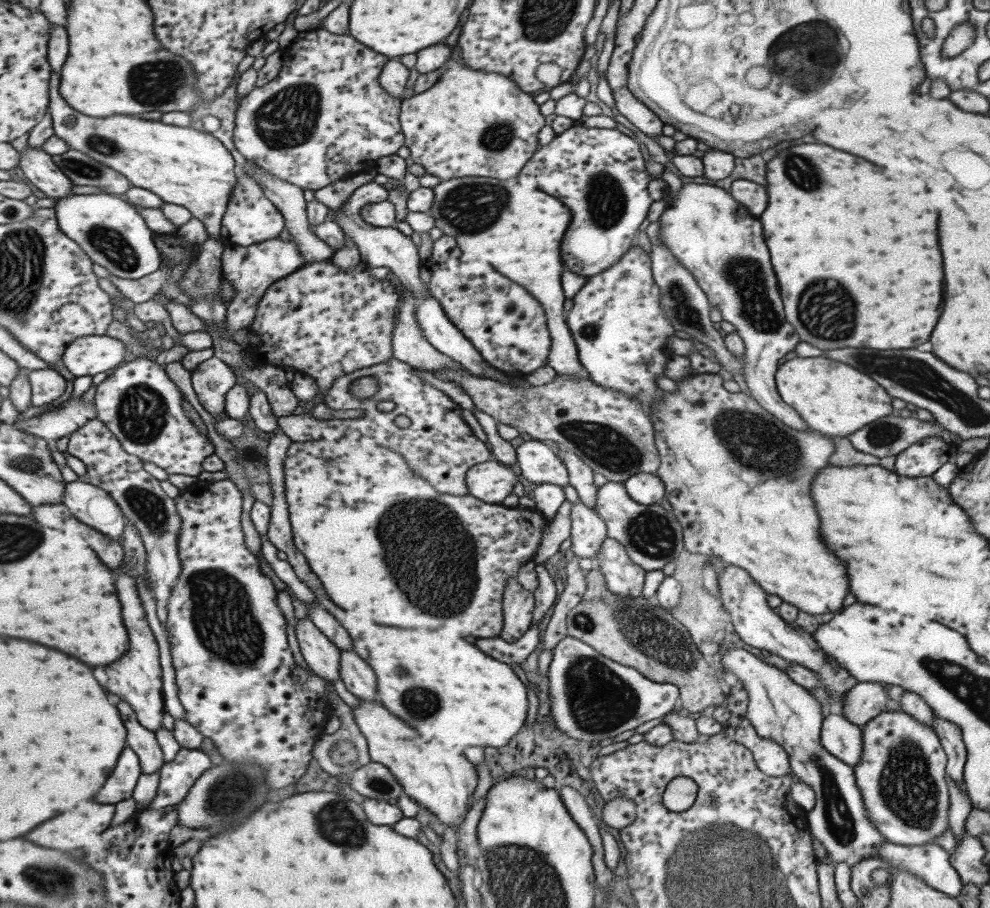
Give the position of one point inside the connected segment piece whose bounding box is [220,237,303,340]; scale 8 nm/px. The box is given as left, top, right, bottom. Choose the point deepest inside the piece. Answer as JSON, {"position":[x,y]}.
{"position":[252,268]}

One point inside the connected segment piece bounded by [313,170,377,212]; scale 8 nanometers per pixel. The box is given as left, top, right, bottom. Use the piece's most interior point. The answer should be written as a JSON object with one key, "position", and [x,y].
{"position":[333,195]}

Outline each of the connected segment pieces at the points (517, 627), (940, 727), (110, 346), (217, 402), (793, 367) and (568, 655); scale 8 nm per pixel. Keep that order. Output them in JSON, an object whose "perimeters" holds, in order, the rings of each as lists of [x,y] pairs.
{"perimeters":[[[[509,577],[502,594],[503,628],[498,641],[514,644],[527,629],[535,606],[531,591],[523,589],[515,578]]],[[[933,714],[931,728],[938,736],[938,740],[946,754],[945,772],[952,782],[961,790],[965,790],[963,783],[963,764],[965,764],[965,747],[962,743],[959,728],[953,722],[947,722]]],[[[87,335],[67,344],[59,364],[73,377],[109,372],[126,360],[127,350],[122,342],[108,336]]],[[[211,356],[203,360],[201,364],[195,367],[194,371],[190,374],[190,383],[192,390],[195,392],[197,400],[205,411],[212,415],[218,415],[224,411],[224,397],[225,394],[235,386],[237,382],[241,382],[233,374],[232,370],[226,366],[219,358]]],[[[795,357],[777,367],[776,392],[795,410],[811,431],[833,437],[848,437],[855,430],[893,413],[892,398],[869,376],[829,358]]],[[[565,636],[552,648],[546,671],[551,724],[567,737],[601,742],[639,724],[662,718],[678,706],[679,689],[645,678],[634,668],[617,664],[575,638]]]]}

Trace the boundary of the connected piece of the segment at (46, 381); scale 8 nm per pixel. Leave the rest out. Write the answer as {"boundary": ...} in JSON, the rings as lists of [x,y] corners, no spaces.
{"boundary":[[[45,368],[28,372],[30,406],[56,404],[65,392],[67,382],[53,369]]]}

